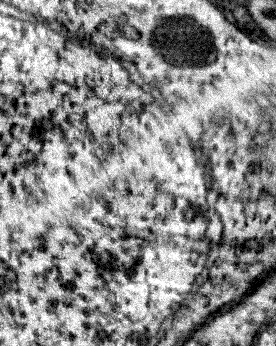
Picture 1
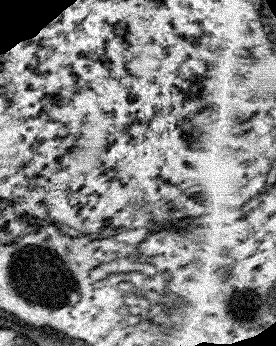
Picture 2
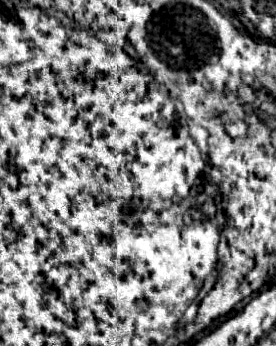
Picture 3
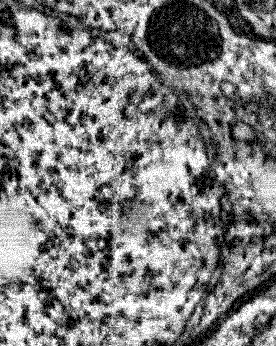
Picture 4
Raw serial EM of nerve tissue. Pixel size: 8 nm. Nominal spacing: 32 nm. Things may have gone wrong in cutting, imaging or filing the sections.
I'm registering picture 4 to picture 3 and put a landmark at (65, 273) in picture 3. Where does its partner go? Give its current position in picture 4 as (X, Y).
(64, 275)

